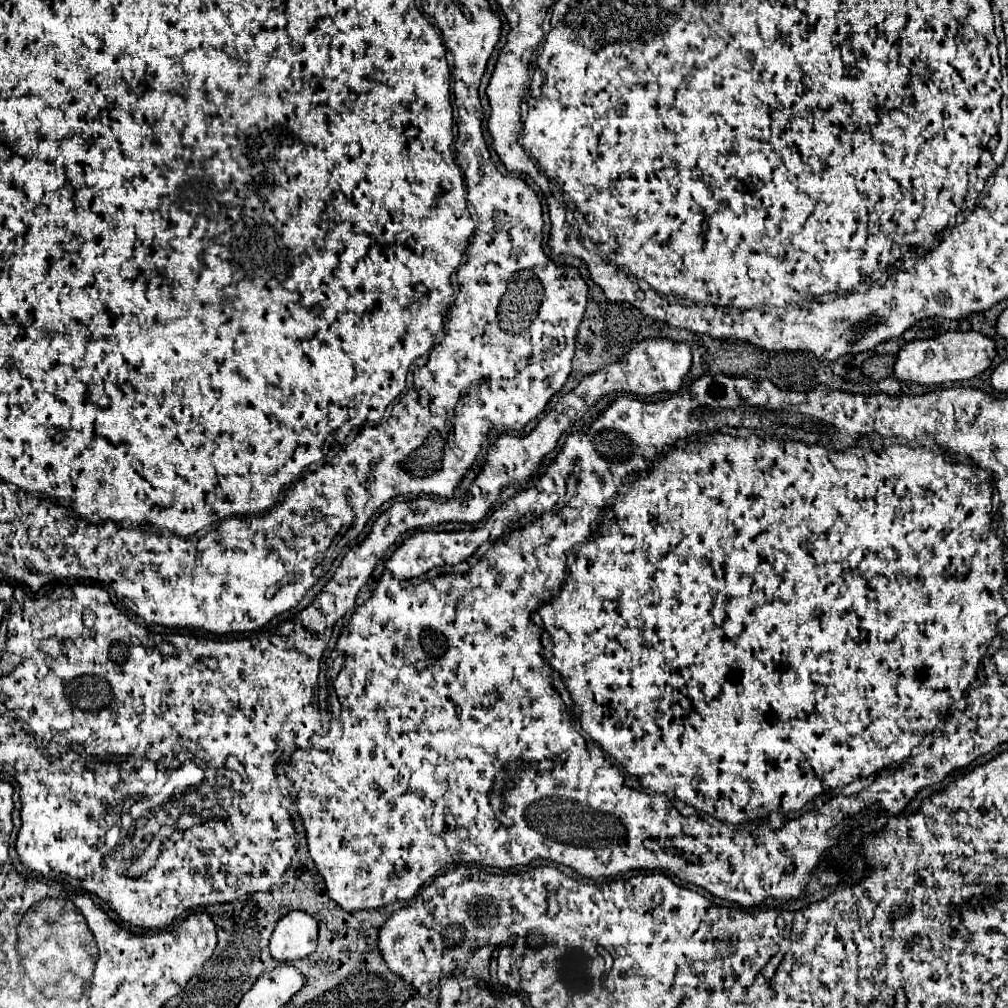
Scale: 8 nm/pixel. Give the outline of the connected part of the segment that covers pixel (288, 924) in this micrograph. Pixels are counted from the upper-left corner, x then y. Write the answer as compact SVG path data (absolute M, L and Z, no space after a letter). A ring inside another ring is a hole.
M289 911L275 927L269 943L271 957L279 965L305 959L317 945L317 921L305 911Z

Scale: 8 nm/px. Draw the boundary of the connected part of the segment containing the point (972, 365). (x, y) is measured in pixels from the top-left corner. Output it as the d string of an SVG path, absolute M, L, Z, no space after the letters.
M955 331L945 333L937 339L921 339L903 345L895 361L895 379L919 385L941 385L941 383L957 383L967 381L971 377L981 375L985 369L991 367L995 359L995 343L991 337L985 337L977 331Z

